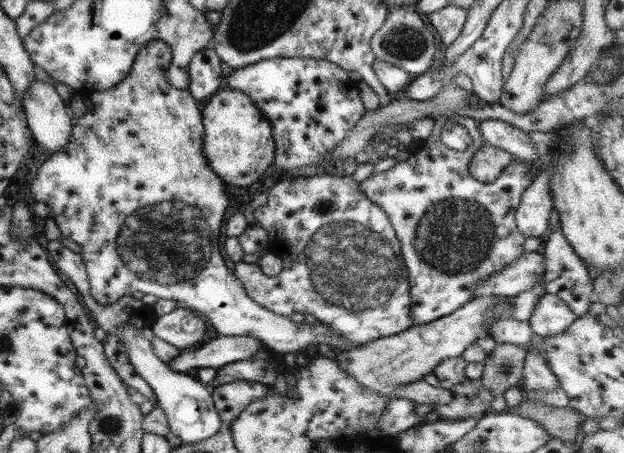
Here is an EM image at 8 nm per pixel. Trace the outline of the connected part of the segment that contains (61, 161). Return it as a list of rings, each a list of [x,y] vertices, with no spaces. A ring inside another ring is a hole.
[[[161,39],[150,40],[147,44],[144,44],[137,51],[131,63],[129,74],[121,80],[120,84],[105,91],[88,94],[88,104],[93,112],[87,108],[87,111],[81,117],[73,120],[75,123],[72,126],[67,146],[60,152],[50,153],[47,160],[37,169],[37,173],[28,186],[33,200],[46,204],[49,216],[54,220],[61,236],[73,240],[81,248],[80,255],[90,284],[89,294],[93,297],[93,300],[97,301],[97,304],[113,304],[113,301],[120,299],[121,296],[130,295],[132,292],[151,294],[151,296],[163,300],[173,300],[183,308],[192,310],[204,318],[219,336],[250,336],[260,340],[261,344],[269,347],[275,354],[281,354],[281,356],[300,352],[309,343],[319,344],[325,342],[329,346],[343,351],[362,345],[348,344],[344,338],[333,334],[322,324],[316,323],[309,326],[303,322],[301,325],[297,325],[297,323],[289,321],[289,317],[277,316],[274,312],[261,308],[245,294],[240,280],[237,280],[235,275],[227,270],[223,263],[223,256],[219,252],[219,232],[221,232],[223,214],[225,214],[225,208],[227,208],[227,196],[223,191],[225,184],[211,170],[202,151],[204,137],[202,111],[197,108],[195,100],[189,95],[188,91],[177,90],[177,88],[171,88],[167,84],[165,73],[170,62],[170,48]]]

